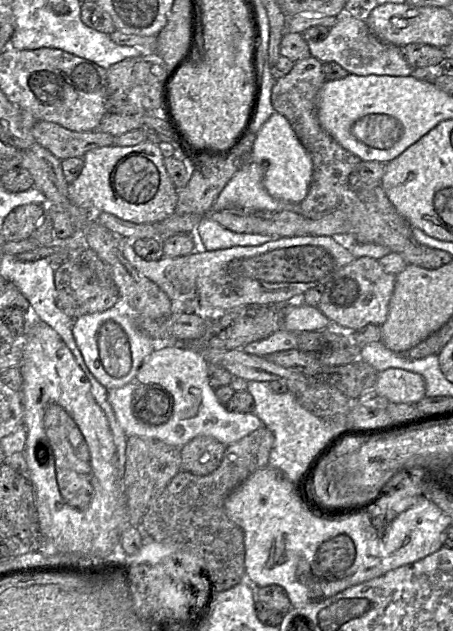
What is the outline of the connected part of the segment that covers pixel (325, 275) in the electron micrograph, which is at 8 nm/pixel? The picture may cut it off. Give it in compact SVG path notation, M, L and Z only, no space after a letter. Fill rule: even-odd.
M113 233L116 247L123 257L143 276L155 283L171 300L174 312L196 314L214 322L231 309L251 304L291 304L301 302L301 296L308 289L325 285L340 269L355 258L337 238L332 236L303 235L284 237L259 246L235 246L226 249L196 252L180 257L163 256L158 261L145 260L133 248L133 241Z

